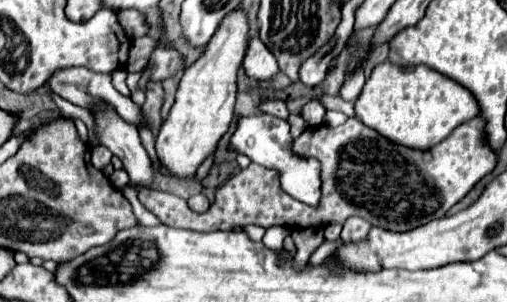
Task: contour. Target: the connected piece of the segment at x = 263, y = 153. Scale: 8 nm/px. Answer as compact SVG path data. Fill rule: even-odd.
M259 113L259 115L239 115L237 129L231 137L231 151L247 155L253 163L259 163L269 169L279 169L281 171L281 185L283 191L289 193L291 197L307 203L307 205L317 205L321 197L321 179L319 179L319 163L315 159L301 159L293 155L291 151L293 137L289 133L289 123L283 119L277 119L269 113Z

